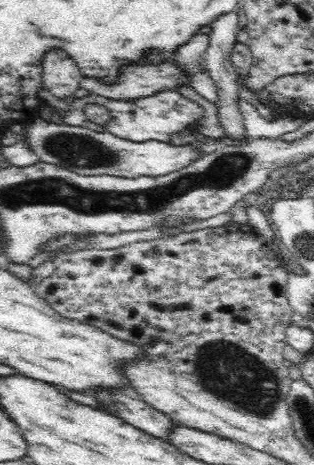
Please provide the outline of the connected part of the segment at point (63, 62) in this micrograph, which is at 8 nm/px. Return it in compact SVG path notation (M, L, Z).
M50 48L44 52L40 60L40 76L44 86L56 97L65 97L67 100L76 98L72 90L78 90L78 76L80 70L74 60L64 52Z

